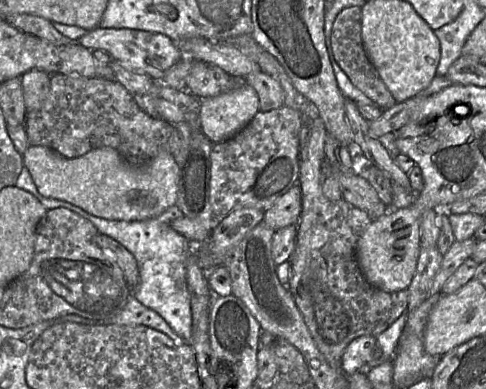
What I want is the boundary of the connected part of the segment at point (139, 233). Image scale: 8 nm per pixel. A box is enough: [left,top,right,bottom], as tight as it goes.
[16,167,195,343]

